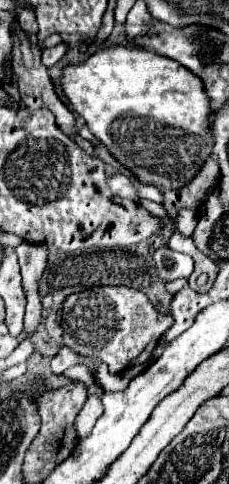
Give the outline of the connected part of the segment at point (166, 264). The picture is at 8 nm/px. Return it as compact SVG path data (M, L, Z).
M162 247L154 253L154 263L156 263L156 271L166 281L172 281L178 277L190 277L190 273L194 271L194 263L188 255L168 247Z

